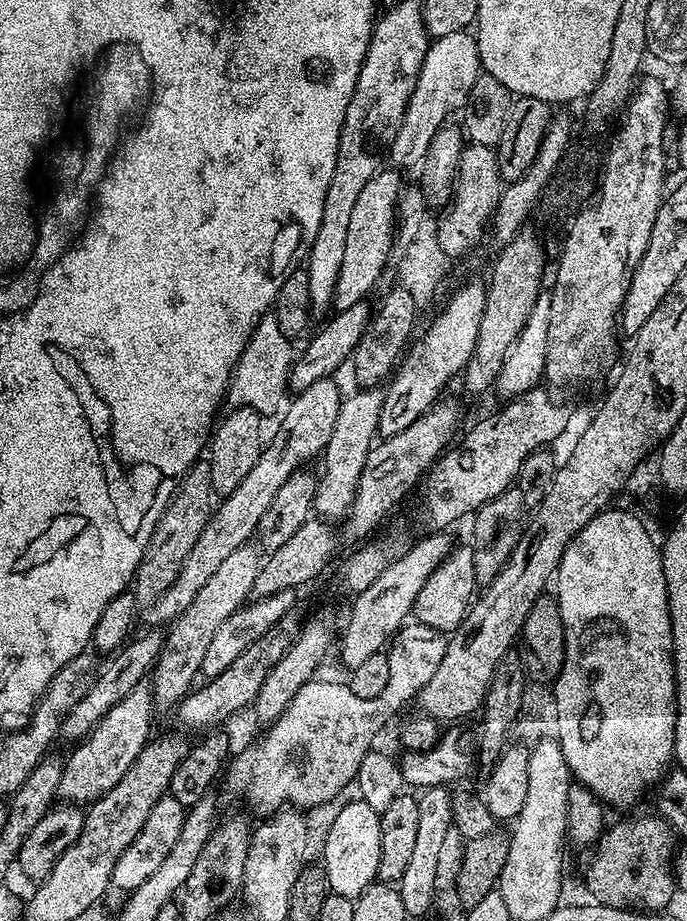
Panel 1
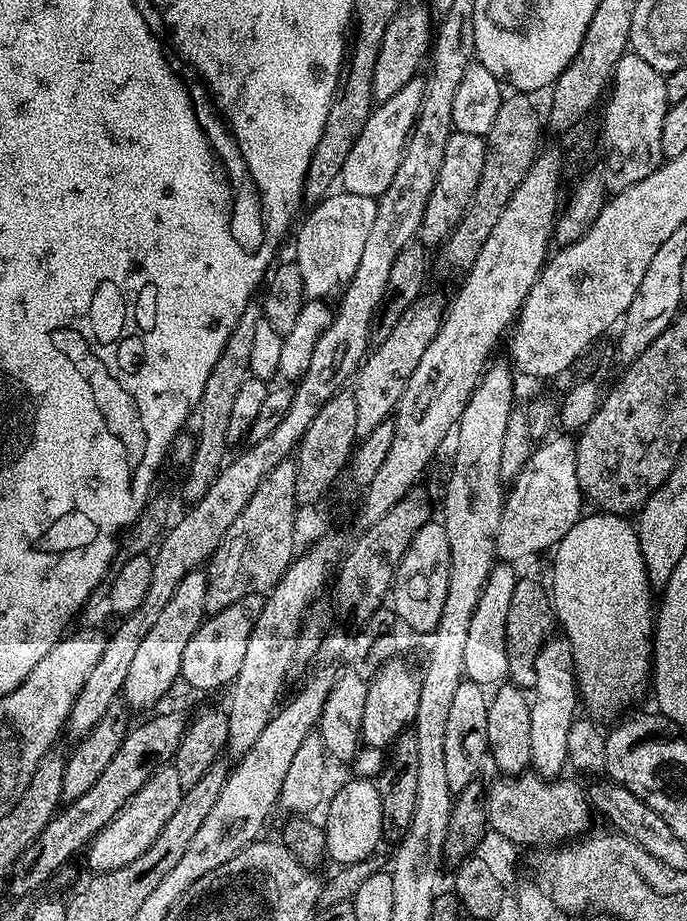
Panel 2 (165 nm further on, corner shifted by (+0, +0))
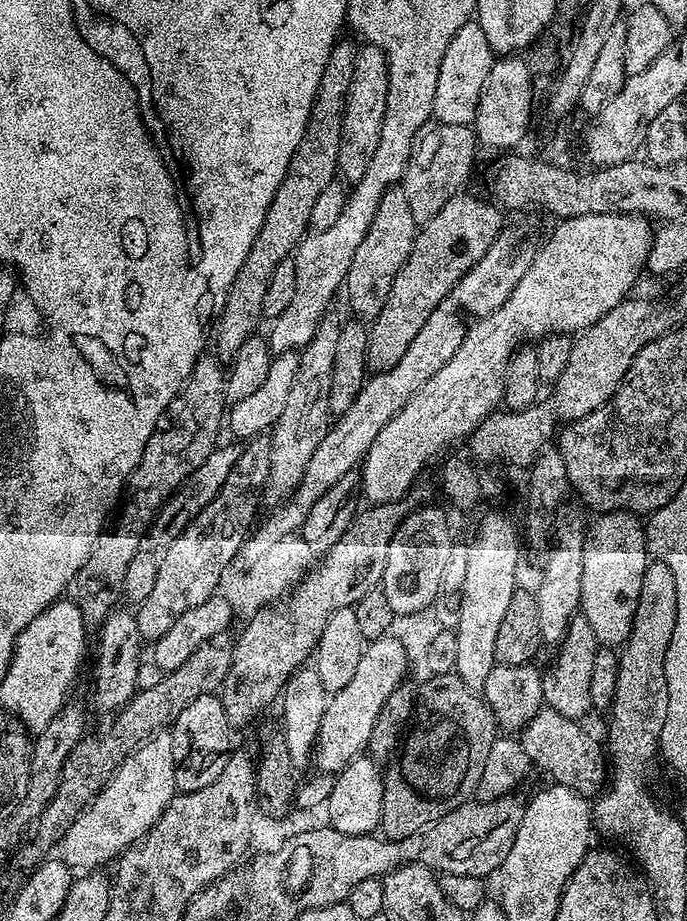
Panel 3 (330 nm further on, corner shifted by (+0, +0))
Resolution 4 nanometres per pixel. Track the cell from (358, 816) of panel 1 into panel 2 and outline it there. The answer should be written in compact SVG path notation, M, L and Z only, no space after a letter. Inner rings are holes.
M359 778L349 779L349 784L344 784L336 793L327 801L328 817L322 820L326 846L328 847L327 855L333 856L337 860L336 864L343 866L350 863L362 862L368 856L372 855L379 849L380 836L385 835L384 819L382 818L382 798L378 794L375 783L372 780L361 780Z

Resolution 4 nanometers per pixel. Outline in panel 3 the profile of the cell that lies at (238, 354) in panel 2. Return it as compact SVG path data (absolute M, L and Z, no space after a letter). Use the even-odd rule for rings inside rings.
M337 39L332 48L330 58L326 62L326 70L322 70L322 82L318 86L318 94L312 103L306 134L302 134L302 142L294 158L290 158L286 178L282 178L282 186L278 186L274 202L270 202L270 210L266 210L262 230L258 230L258 238L254 238L254 246L250 246L250 254L246 254L246 262L242 262L238 278L234 278L234 286L230 286L226 294L224 308L218 313L218 323L214 328L214 336L216 332L214 352L221 361L231 362L234 354L238 354L238 349L242 347L242 342L246 342L246 338L250 338L259 329L256 327L264 316L262 301L266 299L270 277L278 267L278 262L289 259L301 240L308 235L314 201L320 197L322 190L326 190L326 186L330 186L337 179L338 146L342 142L342 120L350 94L350 84L354 82L354 60L357 49L355 43L351 44L344 39Z

